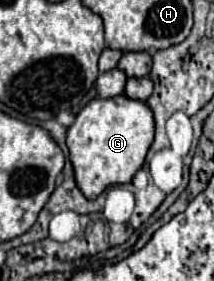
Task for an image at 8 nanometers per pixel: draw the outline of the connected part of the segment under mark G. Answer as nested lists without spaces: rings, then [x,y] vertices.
[[[125,94],[91,100],[77,114],[67,132],[67,146],[75,168],[75,178],[83,194],[87,194],[87,198],[97,198],[111,184],[131,182],[135,172],[145,162],[145,156],[153,144],[153,134],[155,120],[147,102],[127,98]]]

